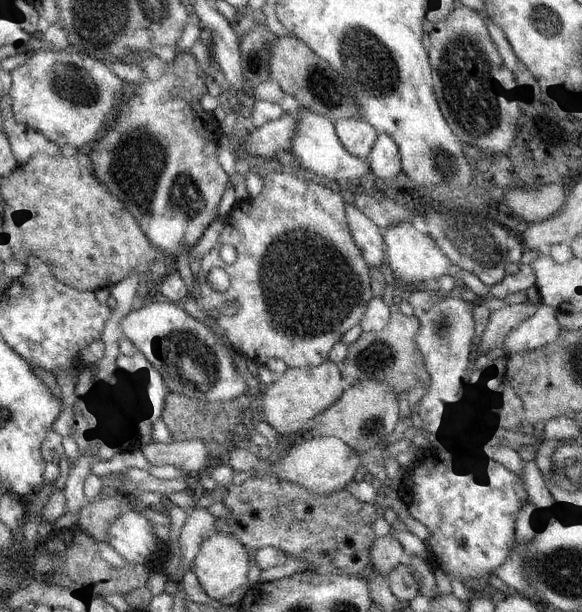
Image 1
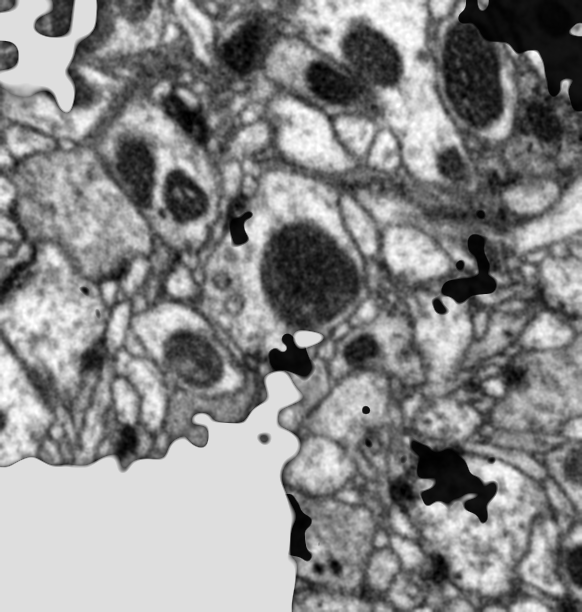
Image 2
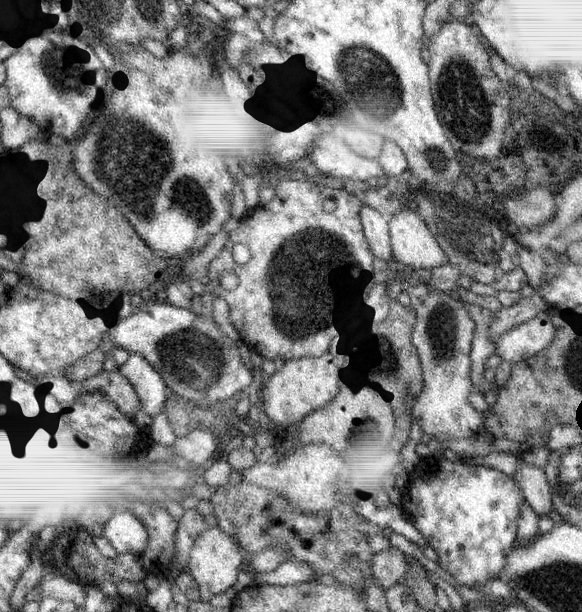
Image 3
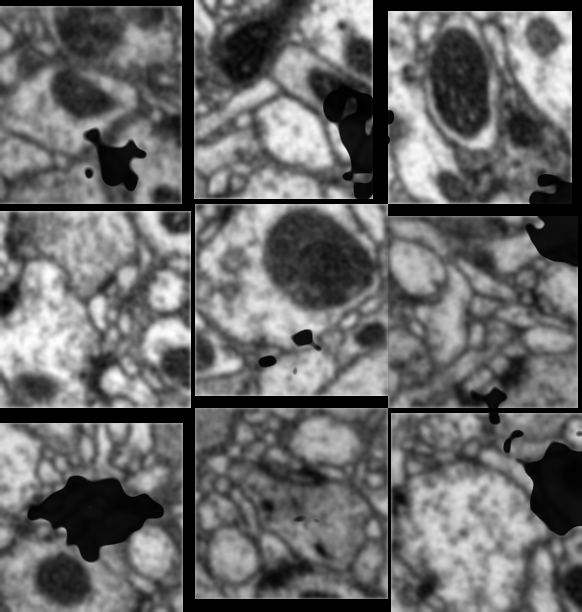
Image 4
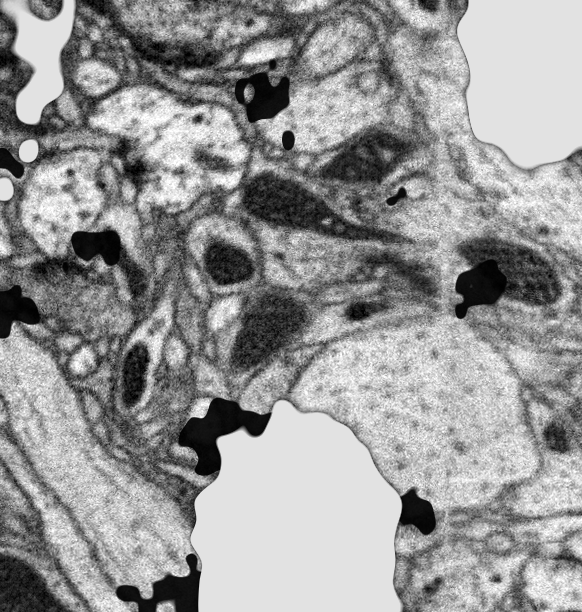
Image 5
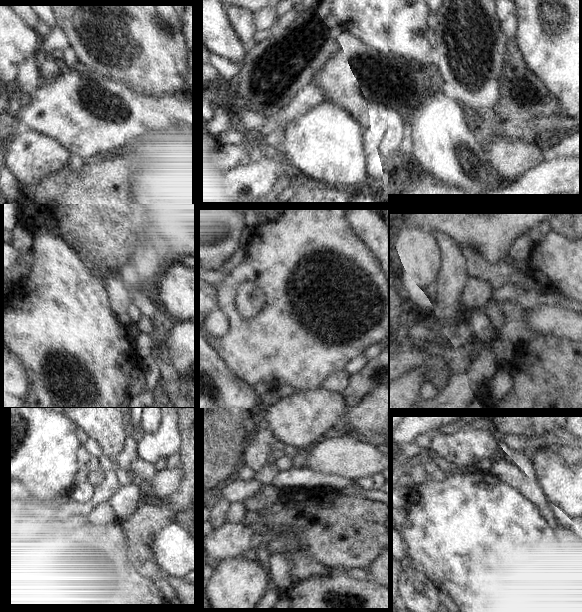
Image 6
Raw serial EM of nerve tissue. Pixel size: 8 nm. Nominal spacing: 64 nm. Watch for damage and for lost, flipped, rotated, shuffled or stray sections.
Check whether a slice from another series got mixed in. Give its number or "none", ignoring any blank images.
5

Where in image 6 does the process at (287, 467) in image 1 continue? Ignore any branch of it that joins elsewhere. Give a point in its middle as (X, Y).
(346, 456)

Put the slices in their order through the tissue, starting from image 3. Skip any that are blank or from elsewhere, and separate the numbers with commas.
3, 1, 2, 4, 6

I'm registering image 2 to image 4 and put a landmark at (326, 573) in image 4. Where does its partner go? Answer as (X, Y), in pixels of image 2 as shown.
(331, 594)

